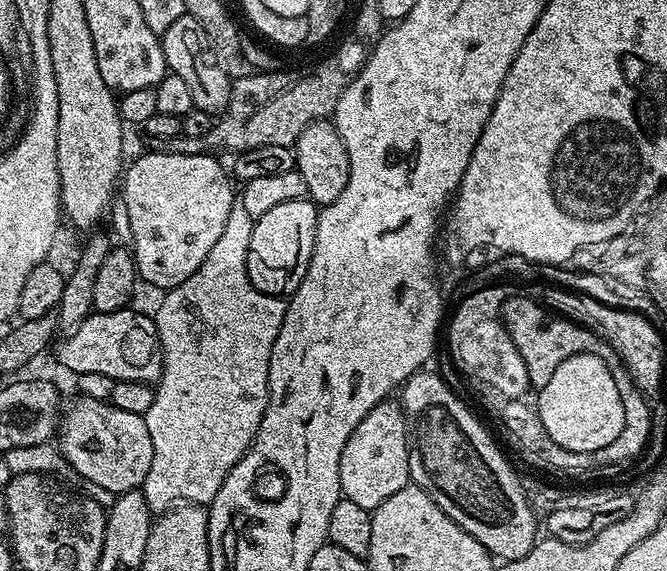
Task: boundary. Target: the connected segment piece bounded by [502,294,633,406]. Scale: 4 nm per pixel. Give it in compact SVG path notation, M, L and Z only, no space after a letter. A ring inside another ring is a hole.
M516 294L509 295L505 300L502 319L512 341L518 346L518 354L522 354L522 362L534 386L550 382L554 370L558 370L558 366L566 358L593 351L602 358L602 362L606 362L613 375L622 406L628 406L628 384L633 382L633 378L614 348L612 346L604 348L603 338L592 335L589 328L585 328L582 324L573 324L565 316L545 308L539 299L531 300L528 296L516 296Z

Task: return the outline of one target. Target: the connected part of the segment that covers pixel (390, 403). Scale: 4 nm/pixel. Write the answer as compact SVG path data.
M395 399L383 400L350 434L342 446L342 462L338 466L343 499L369 510L377 508L390 494L398 494L410 482L408 475L408 422L403 407Z

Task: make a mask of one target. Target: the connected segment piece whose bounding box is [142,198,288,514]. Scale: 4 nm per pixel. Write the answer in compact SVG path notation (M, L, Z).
M233 199L230 206L230 218L226 218L226 230L218 242L214 242L210 254L206 254L206 262L186 282L182 282L177 288L169 288L163 293L164 301L154 311L156 329L160 346L164 350L164 372L155 385L156 397L150 406L150 410L142 417L142 423L146 430L150 430L150 438L154 442L154 462L150 462L150 474L146 474L142 485L142 491L150 510L154 514L163 514L173 506L183 502L185 505L211 505L213 498L222 490L222 482L226 482L228 472L234 470L234 466L248 452L249 446L256 440L258 426L264 417L264 411L268 405L268 367L270 366L270 350L274 346L274 338L278 338L278 330L282 330L284 315L288 309L287 303L279 296L267 296L258 291L250 282L246 258L250 246L250 234L254 218L247 212L246 206L242 206L240 199Z

